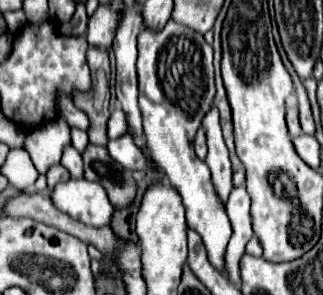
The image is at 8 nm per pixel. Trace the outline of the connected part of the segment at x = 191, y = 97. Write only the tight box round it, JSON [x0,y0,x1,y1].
[136,20,230,274]

